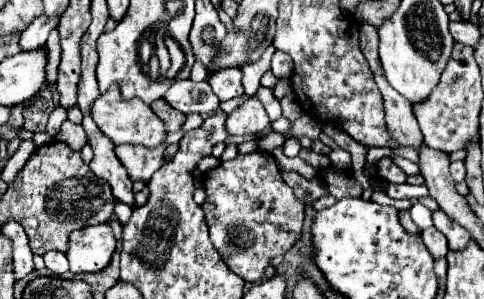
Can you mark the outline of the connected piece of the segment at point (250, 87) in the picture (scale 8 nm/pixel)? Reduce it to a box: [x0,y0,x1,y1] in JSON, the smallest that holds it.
[241,45,275,97]

